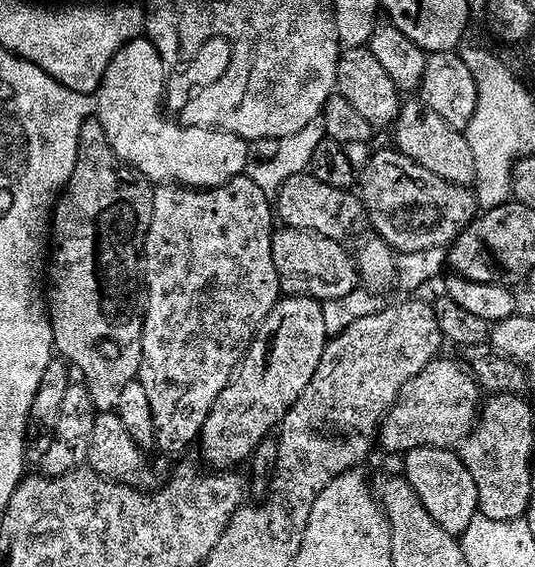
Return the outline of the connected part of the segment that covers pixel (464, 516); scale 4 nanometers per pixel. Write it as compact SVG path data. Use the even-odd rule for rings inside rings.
M415 449L406 454L407 474L405 480L414 491L415 496L419 498L419 504L446 531L452 535L462 535L466 533L472 521L476 520L479 513L479 496L475 490L474 483L471 482L471 476L468 475L463 467L462 460L454 452L445 449Z

